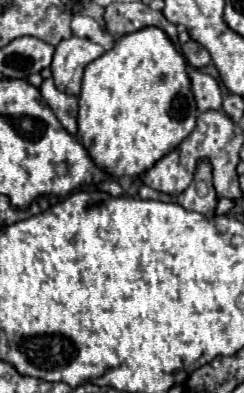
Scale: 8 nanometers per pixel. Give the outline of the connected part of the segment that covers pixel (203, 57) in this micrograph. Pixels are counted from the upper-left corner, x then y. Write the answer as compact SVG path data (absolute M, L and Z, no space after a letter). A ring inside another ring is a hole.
M188 40L186 44L182 44L182 54L186 56L188 64L194 66L194 68L202 68L202 66L208 66L210 64L210 54L204 46L200 46L198 42L194 40Z

